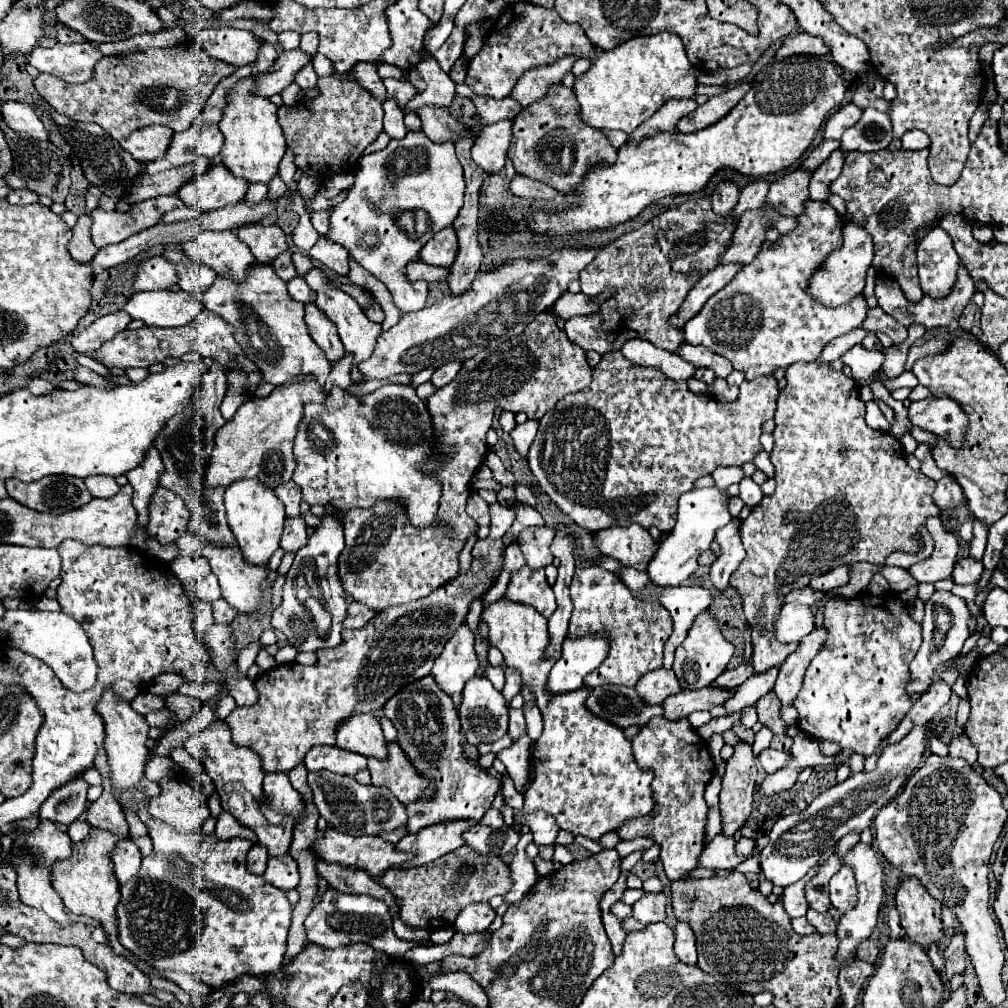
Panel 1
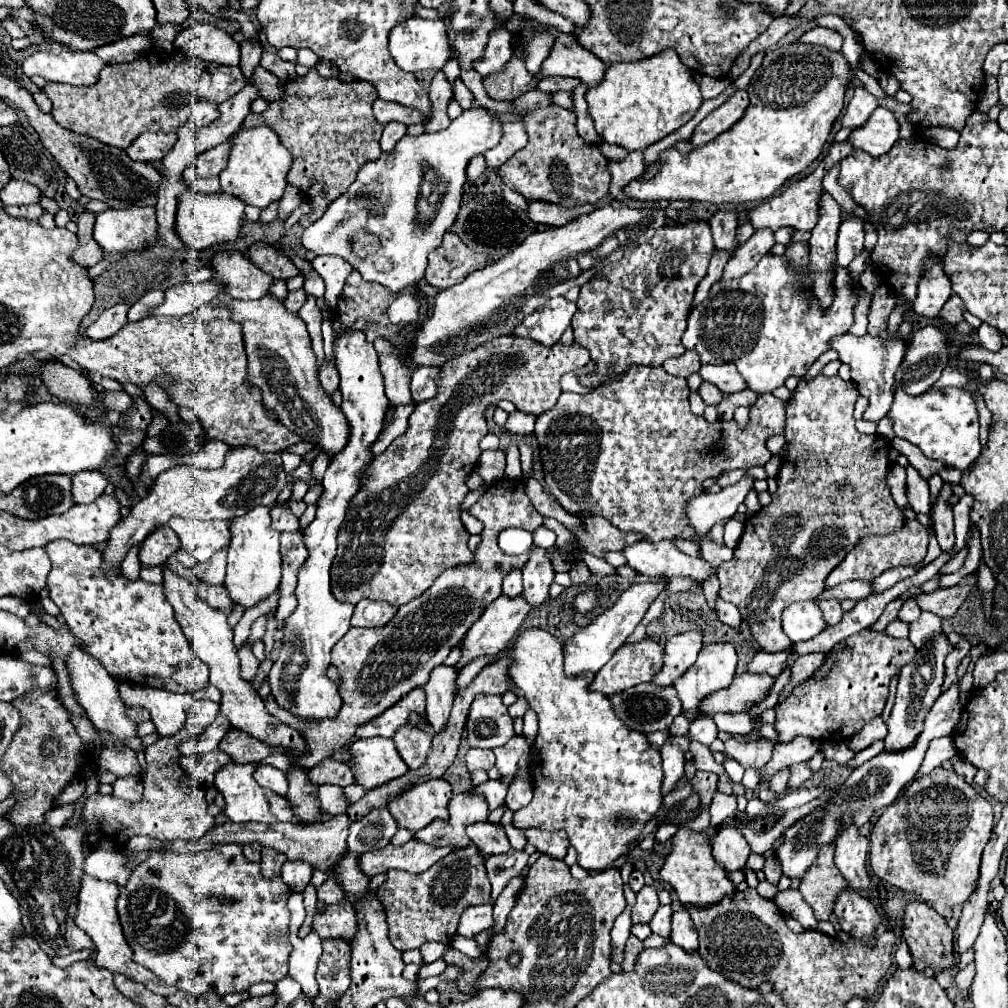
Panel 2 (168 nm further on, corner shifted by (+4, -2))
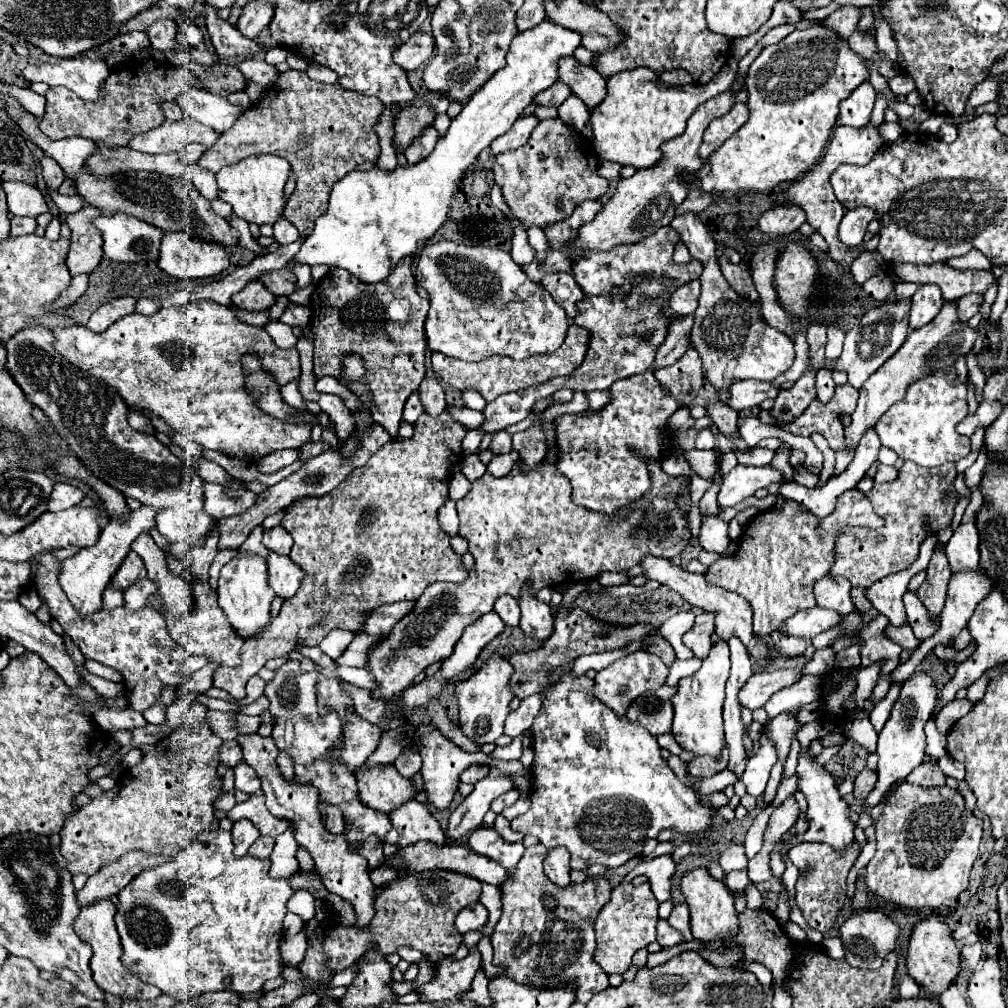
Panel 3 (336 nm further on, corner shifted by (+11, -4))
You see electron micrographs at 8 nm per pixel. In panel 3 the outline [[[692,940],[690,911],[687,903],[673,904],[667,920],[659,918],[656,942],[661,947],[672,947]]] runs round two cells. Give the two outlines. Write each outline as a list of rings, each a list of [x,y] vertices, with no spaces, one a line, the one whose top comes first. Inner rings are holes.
[[[687,903],[673,904],[671,914],[667,918],[668,923],[676,929],[676,931],[683,934],[687,941],[692,941],[691,933],[690,911]]]
[[[659,918],[656,942],[658,942],[661,947],[672,947],[674,945],[680,945],[680,943],[686,943],[686,941],[687,938],[684,938],[683,934],[676,931],[667,920]]]

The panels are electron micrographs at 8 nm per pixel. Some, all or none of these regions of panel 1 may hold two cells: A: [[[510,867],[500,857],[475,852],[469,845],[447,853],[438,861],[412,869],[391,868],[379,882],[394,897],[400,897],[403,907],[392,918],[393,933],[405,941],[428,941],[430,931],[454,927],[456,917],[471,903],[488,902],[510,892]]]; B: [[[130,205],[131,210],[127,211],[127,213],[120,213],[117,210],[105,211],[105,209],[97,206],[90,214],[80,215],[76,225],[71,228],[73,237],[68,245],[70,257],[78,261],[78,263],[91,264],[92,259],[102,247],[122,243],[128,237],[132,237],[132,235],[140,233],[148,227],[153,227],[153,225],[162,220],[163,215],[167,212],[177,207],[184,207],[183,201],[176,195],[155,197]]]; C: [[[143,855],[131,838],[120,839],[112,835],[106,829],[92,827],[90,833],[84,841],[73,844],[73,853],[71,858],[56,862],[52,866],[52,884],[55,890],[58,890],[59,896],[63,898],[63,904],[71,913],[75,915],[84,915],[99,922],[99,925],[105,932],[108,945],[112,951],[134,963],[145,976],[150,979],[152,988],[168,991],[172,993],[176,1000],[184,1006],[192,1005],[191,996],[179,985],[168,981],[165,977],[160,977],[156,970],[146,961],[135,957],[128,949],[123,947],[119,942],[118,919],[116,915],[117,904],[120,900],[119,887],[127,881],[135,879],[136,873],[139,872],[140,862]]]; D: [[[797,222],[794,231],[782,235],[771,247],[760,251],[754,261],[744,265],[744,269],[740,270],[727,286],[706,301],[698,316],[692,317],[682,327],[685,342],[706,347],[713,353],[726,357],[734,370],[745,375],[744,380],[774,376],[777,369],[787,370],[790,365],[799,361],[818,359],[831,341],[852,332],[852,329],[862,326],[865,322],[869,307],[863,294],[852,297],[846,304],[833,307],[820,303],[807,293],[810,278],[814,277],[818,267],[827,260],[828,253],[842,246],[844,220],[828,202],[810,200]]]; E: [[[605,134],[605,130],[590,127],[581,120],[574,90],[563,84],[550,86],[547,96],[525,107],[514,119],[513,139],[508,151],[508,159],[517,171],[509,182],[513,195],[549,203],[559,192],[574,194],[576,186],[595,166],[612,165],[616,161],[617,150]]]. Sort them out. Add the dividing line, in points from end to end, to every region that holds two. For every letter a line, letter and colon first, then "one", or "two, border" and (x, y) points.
A: two, border (398, 914), (405, 924), (429, 931)
B: two, border (90, 214), (92, 221), (89, 229), (91, 240), (99, 248)
C: two, border (120, 840), (108, 853), (114, 875), (120, 884)
D: one
E: two, border (517, 174), (544, 182), (559, 191)

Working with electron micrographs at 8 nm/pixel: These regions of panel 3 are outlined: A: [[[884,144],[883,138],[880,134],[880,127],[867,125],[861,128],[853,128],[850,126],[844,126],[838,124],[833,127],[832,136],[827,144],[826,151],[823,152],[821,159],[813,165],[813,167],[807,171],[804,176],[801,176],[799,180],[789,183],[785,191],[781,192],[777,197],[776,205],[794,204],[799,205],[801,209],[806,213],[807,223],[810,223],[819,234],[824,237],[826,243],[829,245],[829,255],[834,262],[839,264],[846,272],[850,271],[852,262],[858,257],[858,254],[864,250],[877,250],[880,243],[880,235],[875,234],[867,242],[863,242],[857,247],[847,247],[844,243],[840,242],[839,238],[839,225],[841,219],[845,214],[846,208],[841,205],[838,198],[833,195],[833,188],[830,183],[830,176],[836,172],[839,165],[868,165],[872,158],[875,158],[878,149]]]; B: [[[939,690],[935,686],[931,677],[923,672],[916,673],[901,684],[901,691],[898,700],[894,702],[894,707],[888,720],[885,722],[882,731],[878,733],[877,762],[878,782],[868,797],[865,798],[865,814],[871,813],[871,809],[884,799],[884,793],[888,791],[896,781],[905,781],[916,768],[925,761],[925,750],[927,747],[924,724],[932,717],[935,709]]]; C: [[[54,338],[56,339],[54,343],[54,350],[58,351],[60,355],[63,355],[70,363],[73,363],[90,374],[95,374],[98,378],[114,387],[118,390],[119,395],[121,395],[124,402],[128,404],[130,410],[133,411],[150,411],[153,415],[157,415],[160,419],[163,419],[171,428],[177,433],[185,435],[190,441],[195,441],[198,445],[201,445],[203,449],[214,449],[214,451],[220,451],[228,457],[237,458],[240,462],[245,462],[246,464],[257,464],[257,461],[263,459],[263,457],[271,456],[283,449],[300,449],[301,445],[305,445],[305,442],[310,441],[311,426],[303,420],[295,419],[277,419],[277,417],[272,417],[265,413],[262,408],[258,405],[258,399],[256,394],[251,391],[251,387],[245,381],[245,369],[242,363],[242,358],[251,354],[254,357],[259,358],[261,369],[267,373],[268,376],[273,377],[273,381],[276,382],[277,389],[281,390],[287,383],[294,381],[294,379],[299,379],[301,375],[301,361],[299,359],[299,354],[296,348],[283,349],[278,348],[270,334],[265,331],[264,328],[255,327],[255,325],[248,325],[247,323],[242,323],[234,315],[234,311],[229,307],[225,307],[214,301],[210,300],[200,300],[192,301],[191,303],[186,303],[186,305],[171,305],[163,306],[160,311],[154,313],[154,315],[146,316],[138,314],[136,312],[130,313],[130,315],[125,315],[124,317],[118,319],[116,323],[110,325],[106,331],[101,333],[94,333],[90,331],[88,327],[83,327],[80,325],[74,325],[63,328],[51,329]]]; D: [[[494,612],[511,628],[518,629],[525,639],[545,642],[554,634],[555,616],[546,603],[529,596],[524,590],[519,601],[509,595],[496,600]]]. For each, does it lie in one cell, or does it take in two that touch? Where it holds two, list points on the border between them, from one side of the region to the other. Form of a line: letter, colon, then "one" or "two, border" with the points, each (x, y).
A: one
B: one
C: one
D: two, border (519, 601), (520, 618), (518, 628)

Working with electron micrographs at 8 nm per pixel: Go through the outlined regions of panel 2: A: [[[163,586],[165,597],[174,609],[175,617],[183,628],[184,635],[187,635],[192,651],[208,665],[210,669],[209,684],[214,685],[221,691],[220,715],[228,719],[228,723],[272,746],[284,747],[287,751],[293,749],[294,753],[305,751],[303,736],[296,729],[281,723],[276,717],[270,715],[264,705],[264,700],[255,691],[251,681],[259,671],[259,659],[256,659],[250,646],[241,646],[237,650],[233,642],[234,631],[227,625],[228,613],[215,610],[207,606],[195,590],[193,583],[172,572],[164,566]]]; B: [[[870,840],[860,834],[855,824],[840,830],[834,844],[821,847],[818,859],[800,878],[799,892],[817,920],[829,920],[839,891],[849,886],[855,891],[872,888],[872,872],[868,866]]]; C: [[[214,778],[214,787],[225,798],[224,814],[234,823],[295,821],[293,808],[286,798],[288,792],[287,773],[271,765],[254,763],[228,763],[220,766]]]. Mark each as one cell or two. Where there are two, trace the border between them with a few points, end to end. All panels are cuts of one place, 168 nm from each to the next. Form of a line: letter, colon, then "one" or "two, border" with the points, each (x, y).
A: two, border (238, 650), (240, 674), (250, 681)
B: two, border (834, 844), (834, 864), (848, 885)
C: two, border (258, 765), (253, 774), (254, 779), (264, 788), (273, 790), (285, 797)

